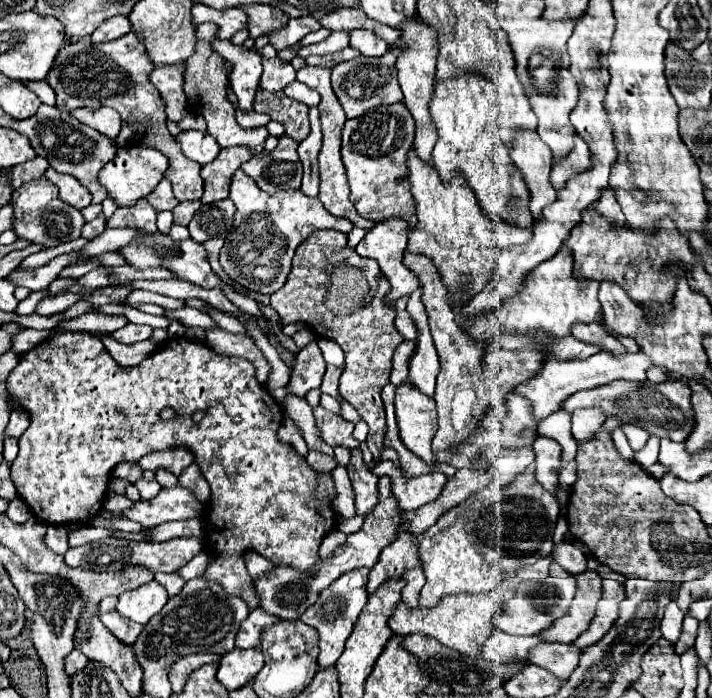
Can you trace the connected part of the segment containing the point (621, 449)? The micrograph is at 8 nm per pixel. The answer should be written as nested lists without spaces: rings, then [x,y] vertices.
[[[617,426],[617,428],[615,428],[615,432],[613,432],[611,436],[613,436],[613,442],[615,442],[615,448],[617,448],[617,452],[619,452],[623,458],[631,460],[631,458],[635,456],[635,450],[629,446],[629,442],[627,442],[627,436],[623,434],[621,426]]]

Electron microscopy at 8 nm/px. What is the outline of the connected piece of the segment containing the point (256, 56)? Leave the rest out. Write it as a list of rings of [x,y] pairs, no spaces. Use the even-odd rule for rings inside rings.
[[[215,40],[215,50],[233,64],[231,88],[237,94],[239,108],[243,112],[253,112],[253,100],[263,72],[263,56],[247,46],[235,46],[231,40]]]

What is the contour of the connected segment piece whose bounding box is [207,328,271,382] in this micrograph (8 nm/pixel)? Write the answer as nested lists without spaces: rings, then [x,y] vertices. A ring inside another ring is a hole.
[[[215,328],[207,332],[207,344],[215,354],[239,356],[239,358],[249,360],[255,366],[257,380],[267,382],[271,366],[267,364],[265,356],[247,334],[231,334],[231,332],[225,332],[223,328]]]

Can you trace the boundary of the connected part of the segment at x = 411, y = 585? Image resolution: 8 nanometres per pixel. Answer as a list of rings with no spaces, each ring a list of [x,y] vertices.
[[[415,568],[415,570],[409,570],[407,574],[403,574],[403,578],[405,578],[403,602],[407,602],[411,608],[415,608],[415,606],[419,606],[419,594],[425,584],[425,576],[423,576],[421,568]]]

